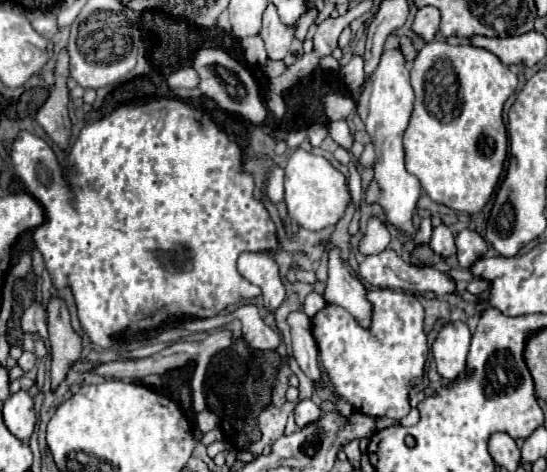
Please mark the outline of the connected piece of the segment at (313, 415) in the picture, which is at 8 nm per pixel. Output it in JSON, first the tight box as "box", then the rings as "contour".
{"box":[295,398,321,428],"contour":[[[307,398],[307,400],[297,402],[297,406],[295,406],[295,422],[297,422],[299,428],[307,426],[309,422],[319,420],[319,416],[321,416],[321,408],[313,400]]]}

